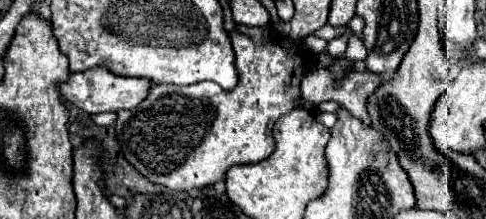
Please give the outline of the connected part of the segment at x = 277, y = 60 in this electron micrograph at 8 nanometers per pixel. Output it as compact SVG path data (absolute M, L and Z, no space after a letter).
M238 32L230 34L230 40L240 76L234 90L224 92L214 82L198 82L190 86L158 84L150 90L150 96L142 102L142 106L118 112L116 136L124 158L150 182L162 184L174 192L192 192L220 182L232 166L262 162L274 152L272 128L280 116L296 108L296 102L302 96L300 80L308 66L306 54L288 56L278 42L256 46L248 36Z

